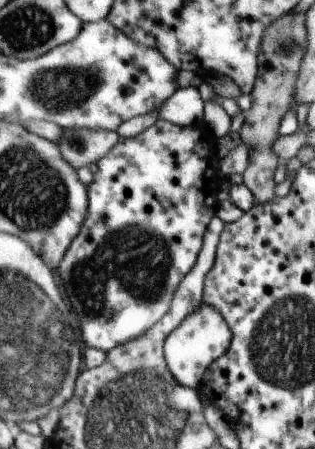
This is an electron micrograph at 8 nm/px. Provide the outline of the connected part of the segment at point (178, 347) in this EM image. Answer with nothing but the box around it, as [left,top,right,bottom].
[164,304,232,389]

